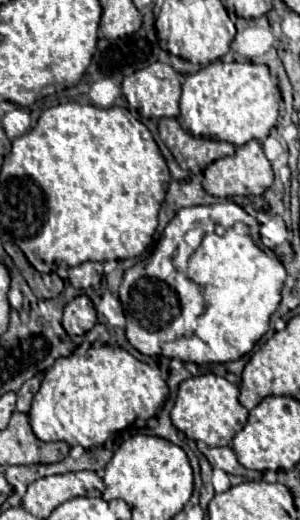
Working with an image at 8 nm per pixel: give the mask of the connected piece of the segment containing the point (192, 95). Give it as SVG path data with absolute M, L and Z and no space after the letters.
M218 60L196 74L188 74L181 89L178 121L192 136L210 136L242 146L248 140L264 140L276 126L280 90L268 66L252 62L224 64Z

